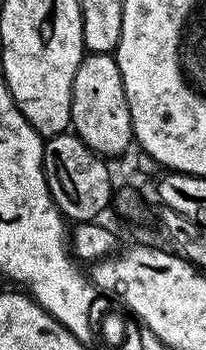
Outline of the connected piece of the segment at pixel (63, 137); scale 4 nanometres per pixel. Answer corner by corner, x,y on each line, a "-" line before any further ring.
69,130
44,140
44,173
52,201
69,221
95,221
113,203
109,161
99,155
75,131

